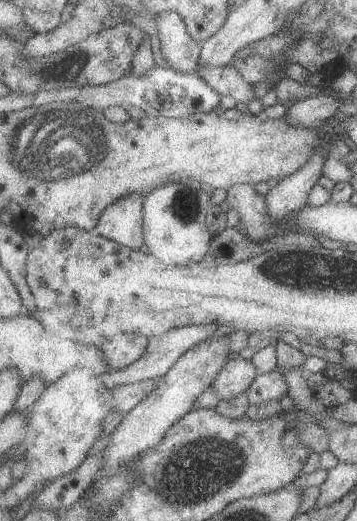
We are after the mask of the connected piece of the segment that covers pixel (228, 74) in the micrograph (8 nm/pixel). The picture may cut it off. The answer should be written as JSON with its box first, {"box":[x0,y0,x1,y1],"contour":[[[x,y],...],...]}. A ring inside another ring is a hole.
{"box":[199,65,256,104],"contour":[[[199,65],[200,77],[220,95],[232,97],[238,103],[248,104],[256,99],[254,84],[248,83],[234,66],[208,67]]]}

